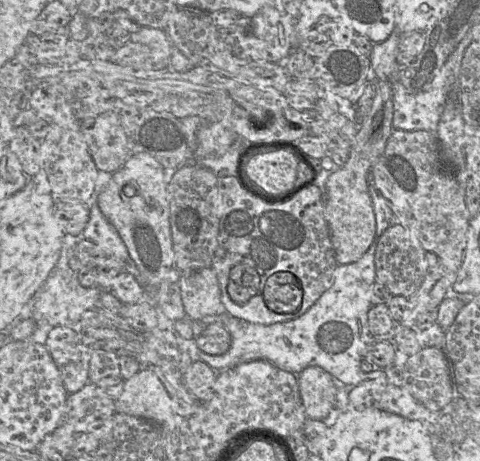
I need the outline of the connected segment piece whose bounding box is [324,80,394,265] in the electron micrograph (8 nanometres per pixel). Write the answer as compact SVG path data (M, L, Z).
M379 80L371 110L359 129L346 163L336 168L327 178L325 218L330 229L331 242L339 265L359 260L374 240L376 220L368 184L373 164L383 153L393 132L393 91L388 81Z

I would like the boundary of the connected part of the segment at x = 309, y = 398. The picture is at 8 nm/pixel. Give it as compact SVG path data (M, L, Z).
M309 366L297 374L297 380L307 417L324 420L335 406L335 378L321 367Z

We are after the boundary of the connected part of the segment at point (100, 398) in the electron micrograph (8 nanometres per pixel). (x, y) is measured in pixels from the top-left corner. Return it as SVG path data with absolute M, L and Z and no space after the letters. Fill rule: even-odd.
M88 383L79 391L68 393L63 421L71 423L76 432L86 432L104 424L116 412L115 399L106 389Z

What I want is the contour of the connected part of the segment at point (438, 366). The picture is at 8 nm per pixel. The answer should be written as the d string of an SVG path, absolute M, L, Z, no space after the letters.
M423 345L413 355L400 354L396 350L394 364L383 369L387 380L393 380L398 383L415 400L431 411L448 408L456 398L451 367L444 349Z

